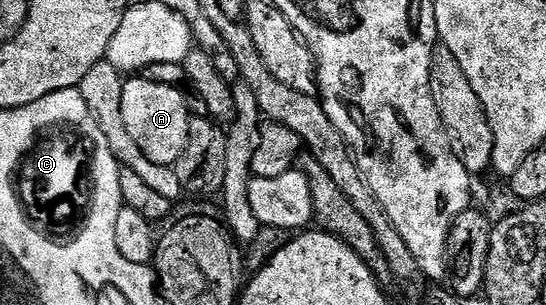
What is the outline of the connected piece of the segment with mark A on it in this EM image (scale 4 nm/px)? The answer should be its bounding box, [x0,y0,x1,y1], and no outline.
[122,77,190,167]

